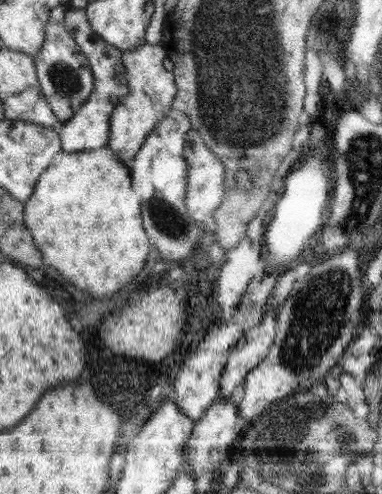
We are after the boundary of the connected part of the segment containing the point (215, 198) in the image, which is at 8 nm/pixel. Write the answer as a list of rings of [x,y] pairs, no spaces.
[[[192,128],[186,133],[183,155],[188,166],[186,199],[184,199],[186,210],[194,222],[203,226],[210,222],[213,212],[224,200],[224,193],[226,192],[224,165],[220,158],[204,144],[200,133]]]

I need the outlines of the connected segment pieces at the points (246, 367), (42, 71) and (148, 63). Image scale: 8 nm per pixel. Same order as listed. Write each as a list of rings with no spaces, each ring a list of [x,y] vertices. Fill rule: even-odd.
[[[266,316],[260,327],[250,328],[244,332],[242,338],[238,338],[238,342],[234,344],[234,348],[228,354],[216,401],[230,397],[232,392],[245,382],[250,370],[253,370],[252,368],[258,362],[262,362],[266,358],[277,331],[276,320]]]
[[[61,7],[50,10],[48,22],[45,26],[45,40],[42,49],[37,56],[33,57],[42,94],[46,97],[46,101],[50,103],[50,109],[54,111],[62,124],[70,120],[80,110],[80,107],[94,90],[94,77],[92,76],[90,63],[88,63],[86,55],[79,51],[76,41],[66,30],[64,11],[65,9]]]
[[[144,43],[133,50],[123,52],[123,66],[127,72],[128,93],[122,97],[110,117],[110,136],[107,146],[124,164],[130,166],[134,155],[140,150],[148,133],[166,116],[172,109],[172,101],[177,93],[172,71],[168,71],[162,65],[167,56],[163,45],[154,46]]]

